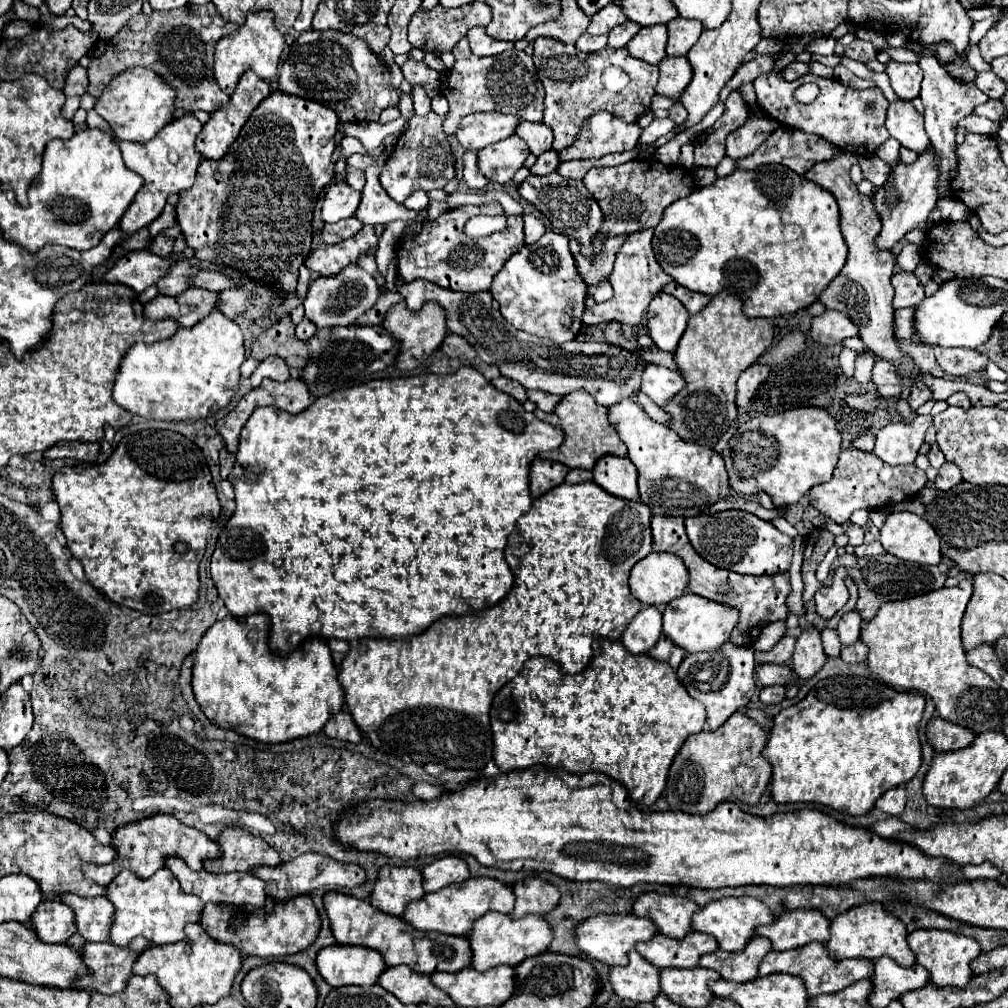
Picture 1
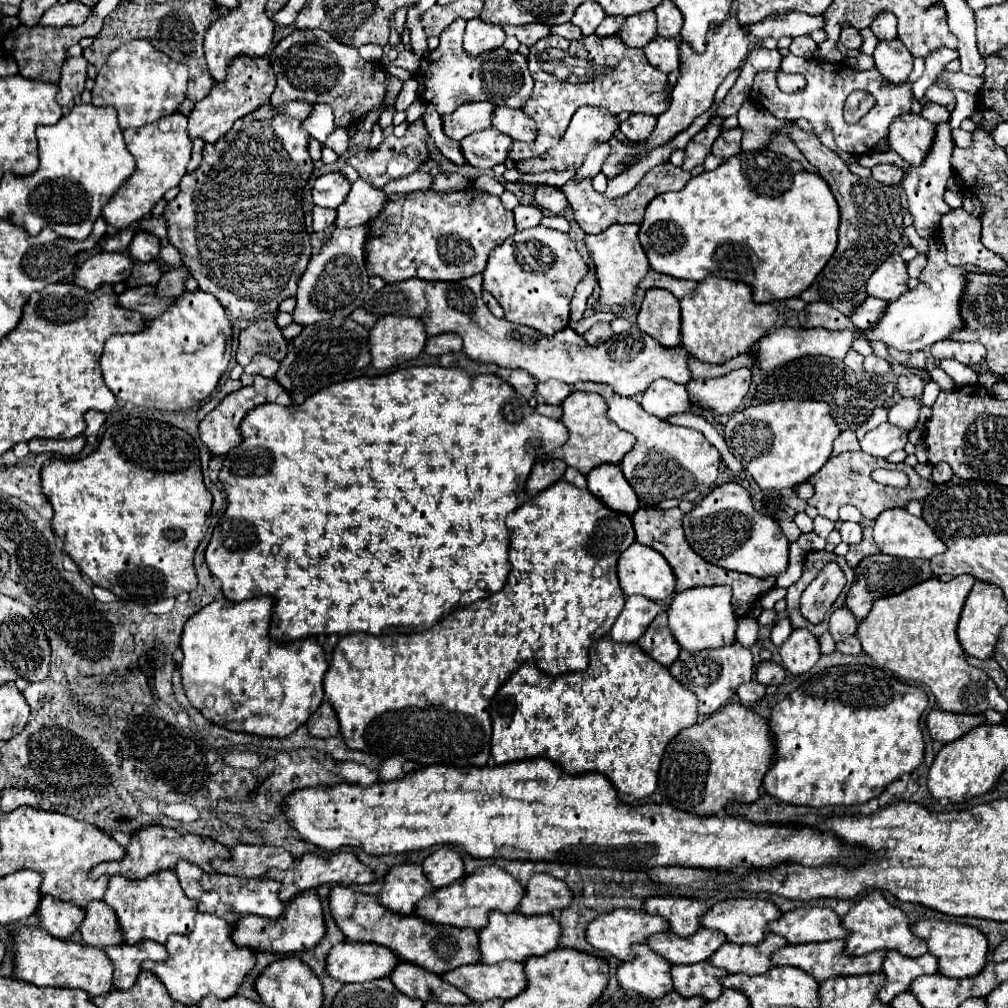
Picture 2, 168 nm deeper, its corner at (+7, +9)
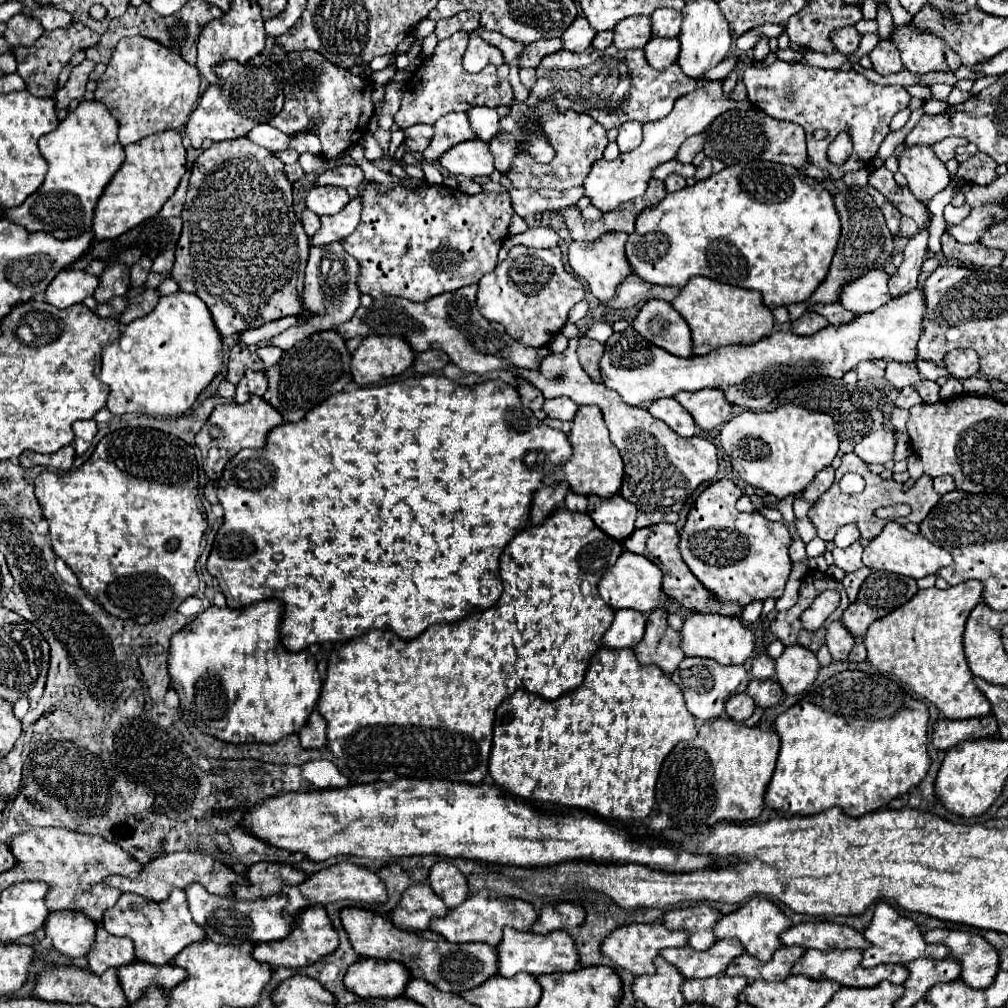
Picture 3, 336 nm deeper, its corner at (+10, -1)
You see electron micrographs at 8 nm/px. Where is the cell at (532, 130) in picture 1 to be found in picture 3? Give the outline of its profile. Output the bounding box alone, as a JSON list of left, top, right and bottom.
[468,106,498,142]

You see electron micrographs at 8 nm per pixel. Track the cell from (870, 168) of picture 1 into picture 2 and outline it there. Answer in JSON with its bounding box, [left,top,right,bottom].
[871,164,901,186]

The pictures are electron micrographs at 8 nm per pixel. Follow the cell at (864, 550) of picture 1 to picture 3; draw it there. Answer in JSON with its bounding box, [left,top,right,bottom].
[842,568,872,602]

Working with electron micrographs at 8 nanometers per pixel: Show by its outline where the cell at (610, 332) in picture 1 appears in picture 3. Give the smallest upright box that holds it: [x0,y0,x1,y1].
[578,338,604,382]

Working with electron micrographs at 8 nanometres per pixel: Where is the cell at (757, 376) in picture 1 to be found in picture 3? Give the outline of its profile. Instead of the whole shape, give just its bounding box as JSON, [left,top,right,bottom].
[672,390,732,430]

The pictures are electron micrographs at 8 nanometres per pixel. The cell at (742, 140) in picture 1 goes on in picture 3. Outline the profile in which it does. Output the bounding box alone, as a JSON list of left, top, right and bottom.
[694,158,724,180]

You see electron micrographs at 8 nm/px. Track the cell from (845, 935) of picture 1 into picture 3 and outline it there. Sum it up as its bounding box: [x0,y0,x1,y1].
[862,902,950,966]

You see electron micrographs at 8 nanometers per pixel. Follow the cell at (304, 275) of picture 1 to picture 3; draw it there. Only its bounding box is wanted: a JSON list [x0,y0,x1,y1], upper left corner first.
[238,316,302,346]

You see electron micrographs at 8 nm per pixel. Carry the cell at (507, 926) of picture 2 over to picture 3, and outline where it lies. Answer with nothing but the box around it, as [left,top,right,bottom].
[498,928,578,978]

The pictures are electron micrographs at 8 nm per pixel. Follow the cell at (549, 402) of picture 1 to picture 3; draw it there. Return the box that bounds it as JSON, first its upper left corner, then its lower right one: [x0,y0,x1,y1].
[544,398,578,420]

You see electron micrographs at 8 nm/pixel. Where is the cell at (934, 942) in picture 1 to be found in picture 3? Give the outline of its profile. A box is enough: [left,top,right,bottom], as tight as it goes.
[924,930,1000,988]

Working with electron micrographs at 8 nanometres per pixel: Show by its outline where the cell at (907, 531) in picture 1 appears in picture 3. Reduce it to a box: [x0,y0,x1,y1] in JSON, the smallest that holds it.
[864,522,952,580]

